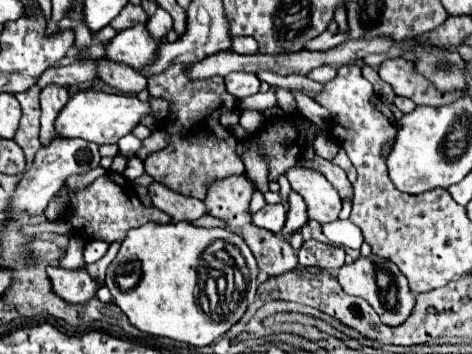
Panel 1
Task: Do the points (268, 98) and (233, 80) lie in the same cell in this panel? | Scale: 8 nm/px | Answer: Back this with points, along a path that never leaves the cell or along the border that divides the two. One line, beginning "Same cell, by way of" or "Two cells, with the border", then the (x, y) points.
Two cells, with the border (238, 100), (243, 100), (247, 97), (260, 93)

